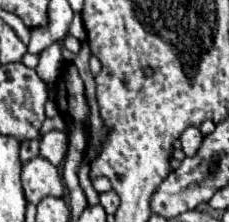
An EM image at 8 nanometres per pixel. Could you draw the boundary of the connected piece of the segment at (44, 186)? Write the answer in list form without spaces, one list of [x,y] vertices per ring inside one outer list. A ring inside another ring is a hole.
[[[35,156],[27,164],[23,164],[21,182],[23,182],[25,198],[31,204],[39,204],[39,200],[45,196],[59,198],[63,194],[63,184],[57,168],[41,156]]]

